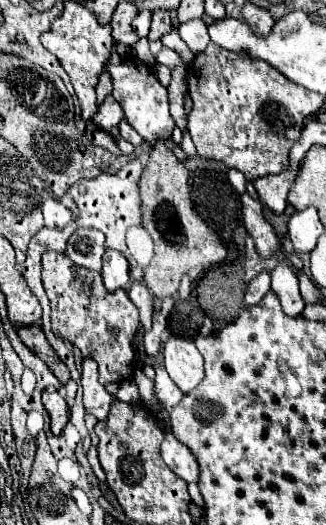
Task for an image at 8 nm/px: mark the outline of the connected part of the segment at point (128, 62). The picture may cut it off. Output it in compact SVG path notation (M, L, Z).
M125 57L119 65L105 65L111 81L113 81L113 91L111 97L121 105L125 119L129 125L147 141L155 143L159 139L169 139L171 131L175 127L175 121L169 113L169 99L167 99L167 89L157 81L153 69L145 65L143 61L135 57Z

